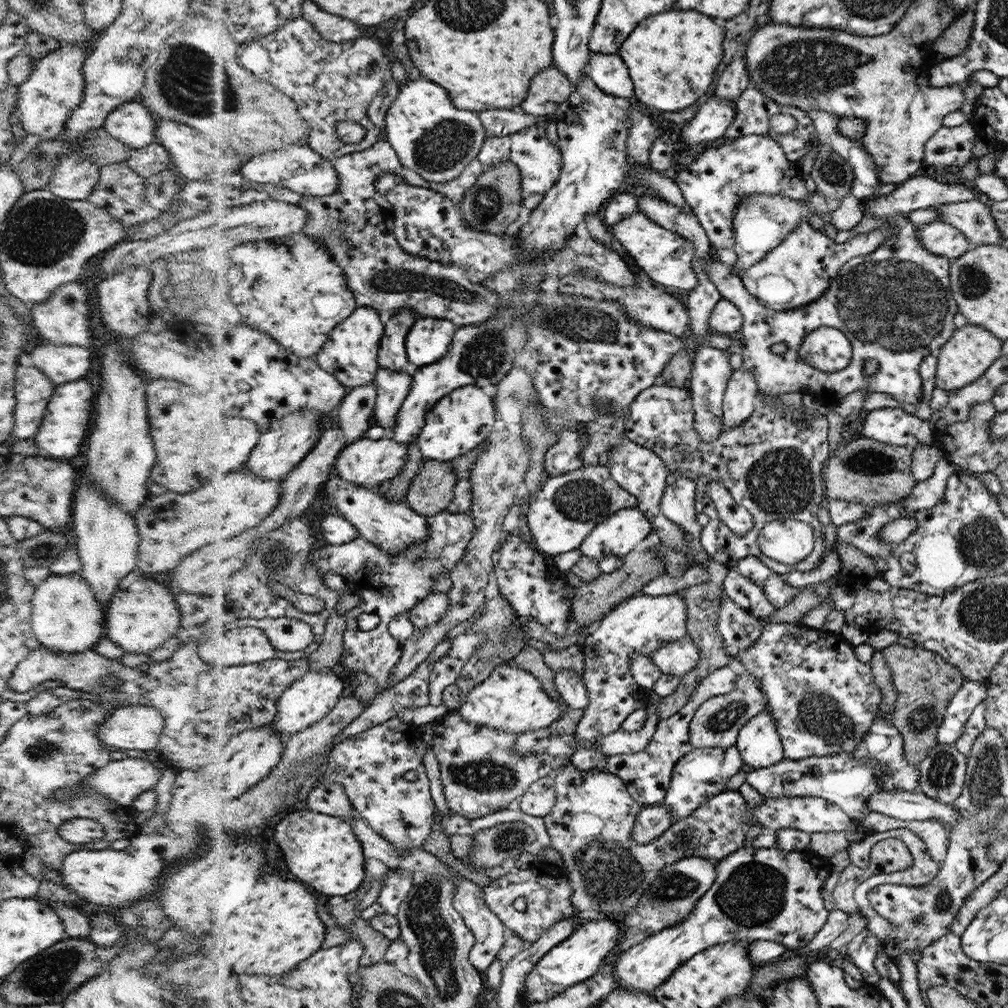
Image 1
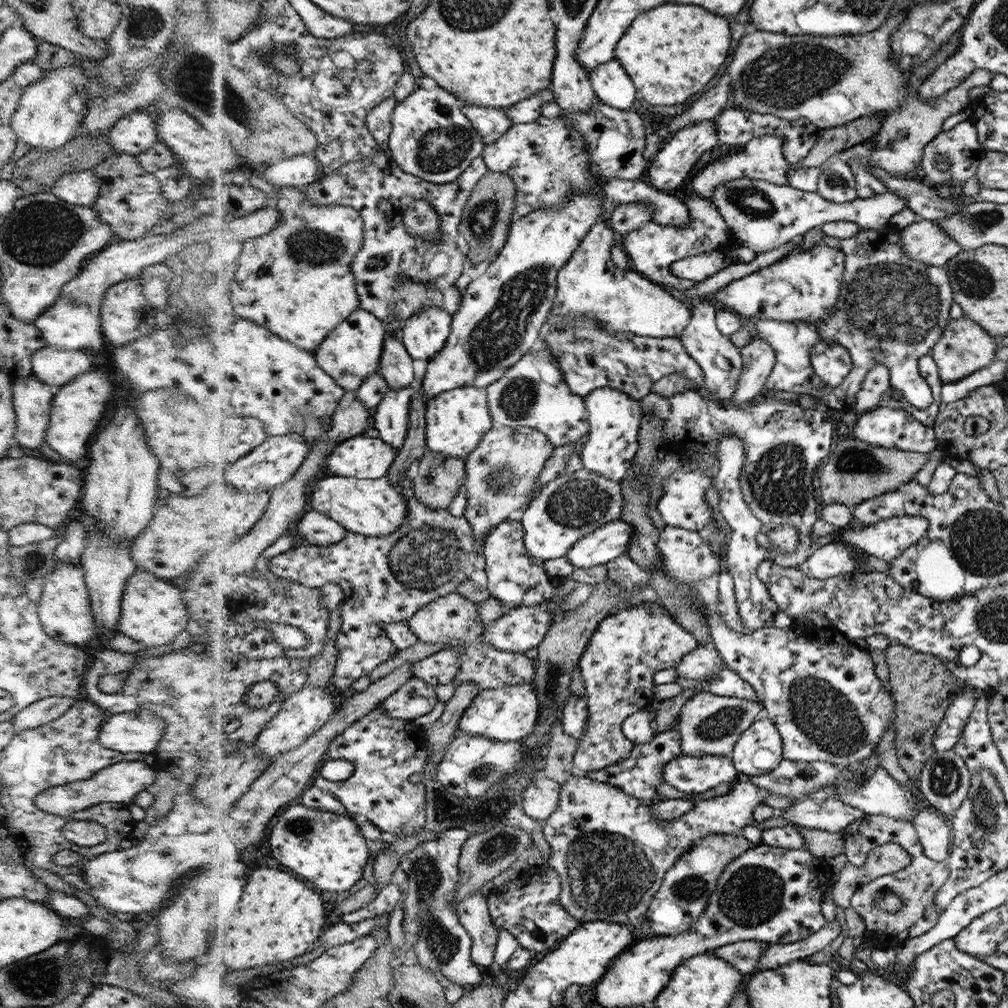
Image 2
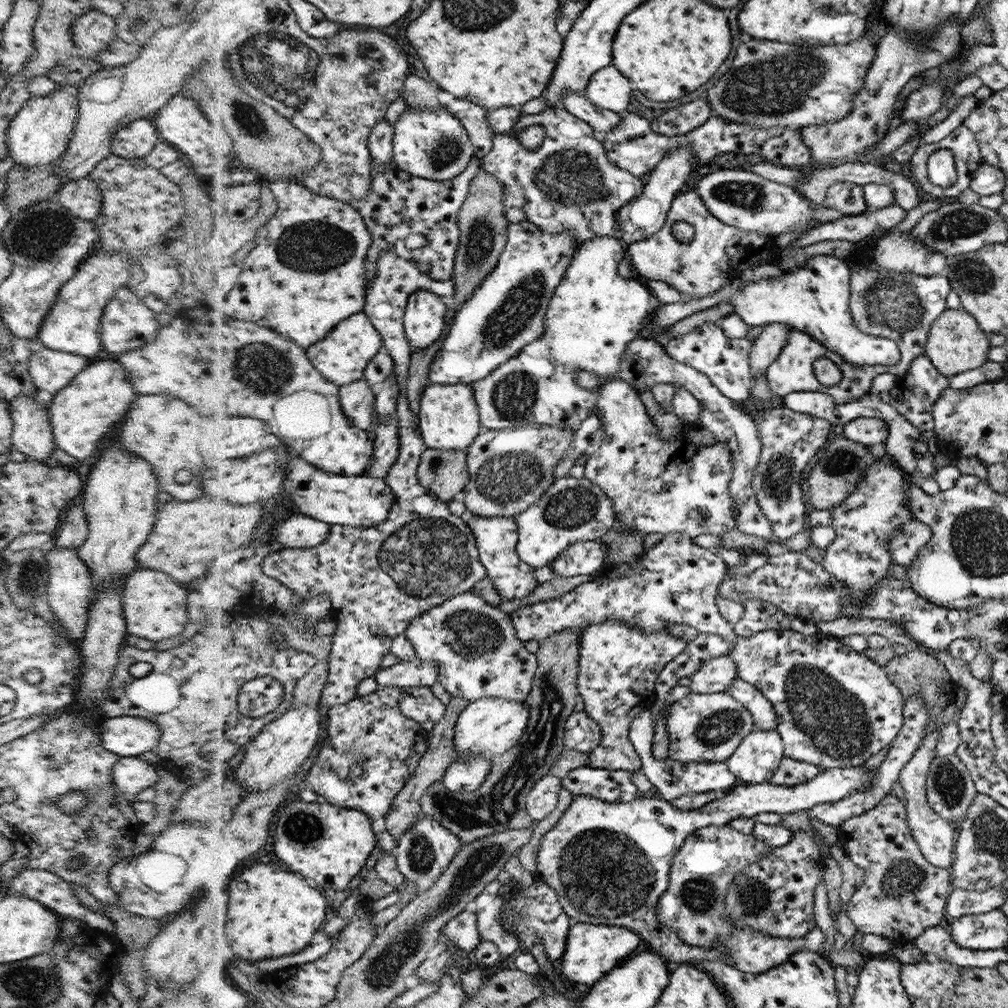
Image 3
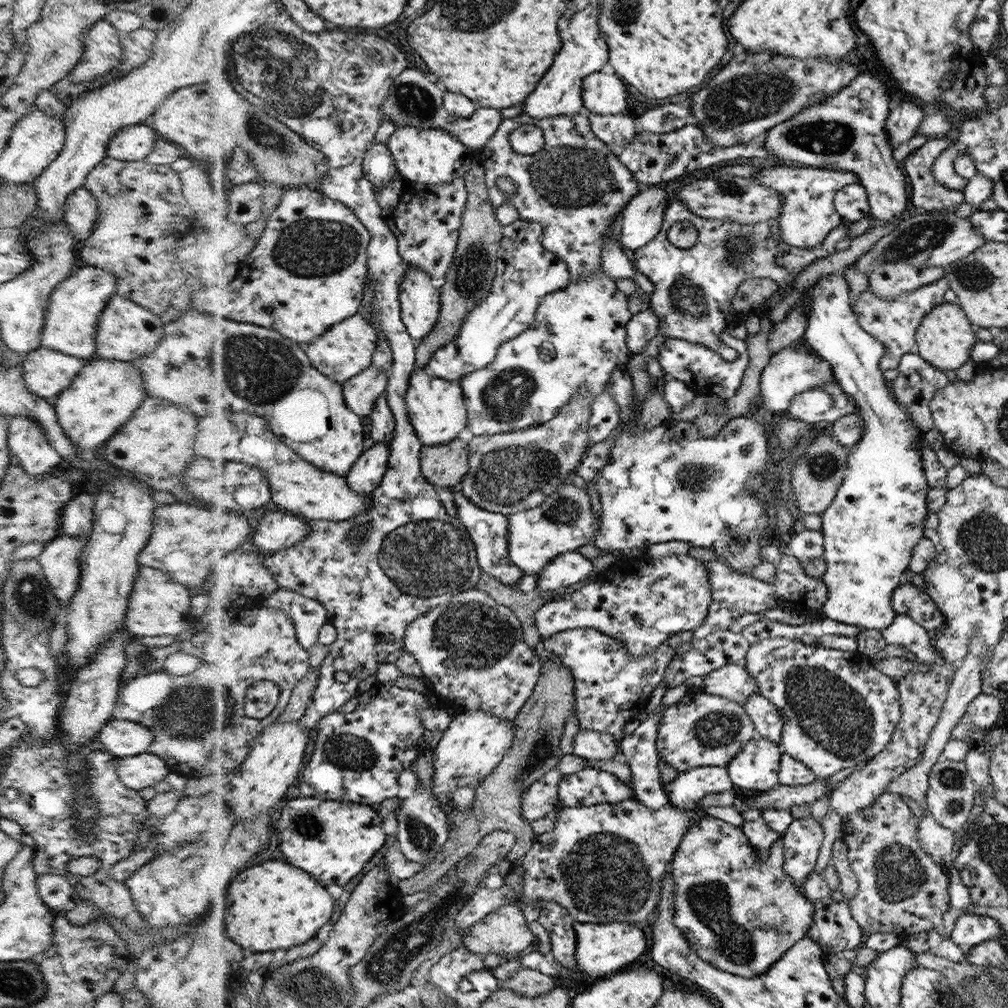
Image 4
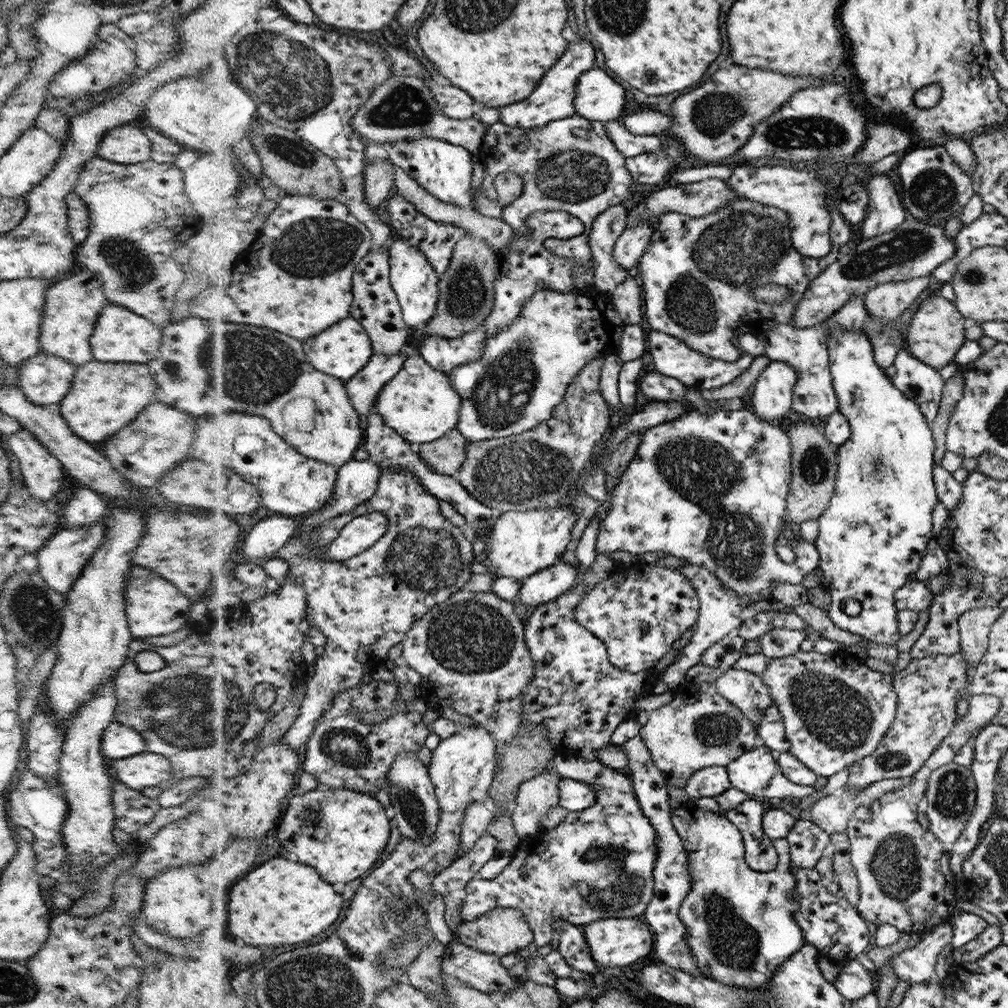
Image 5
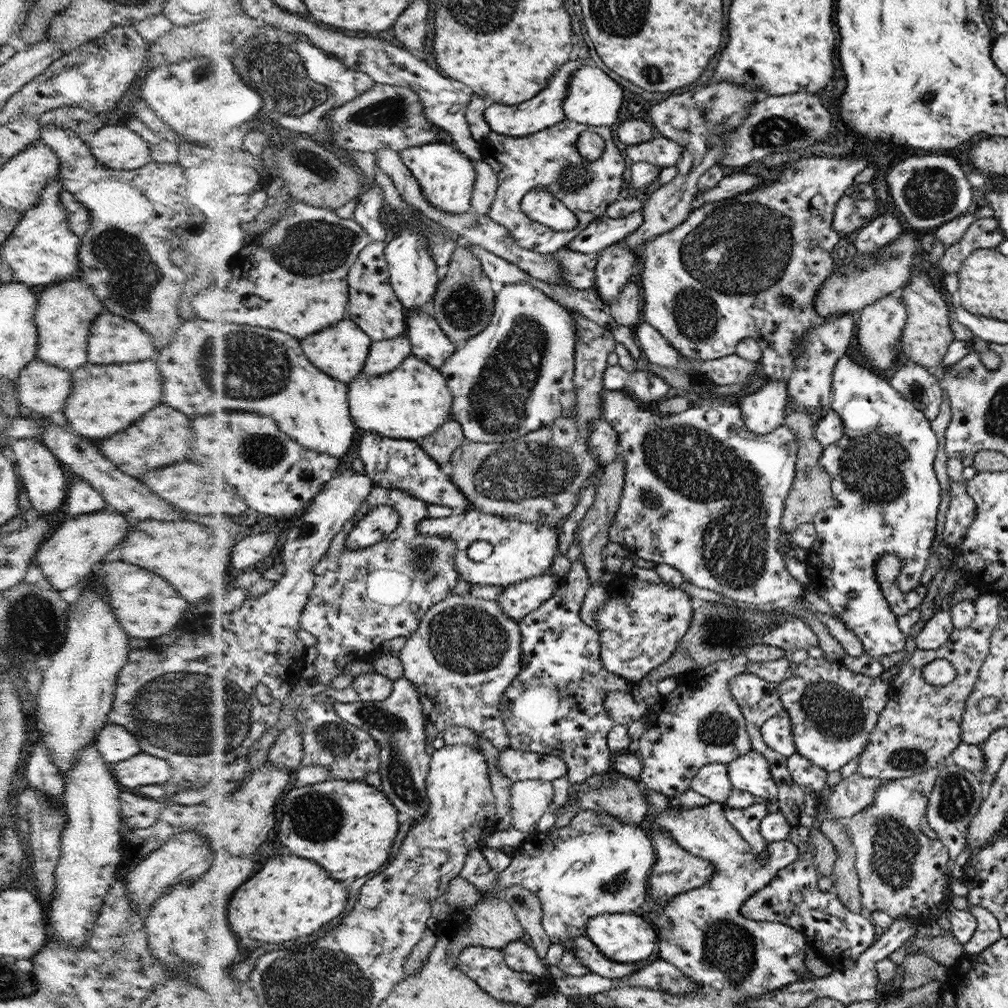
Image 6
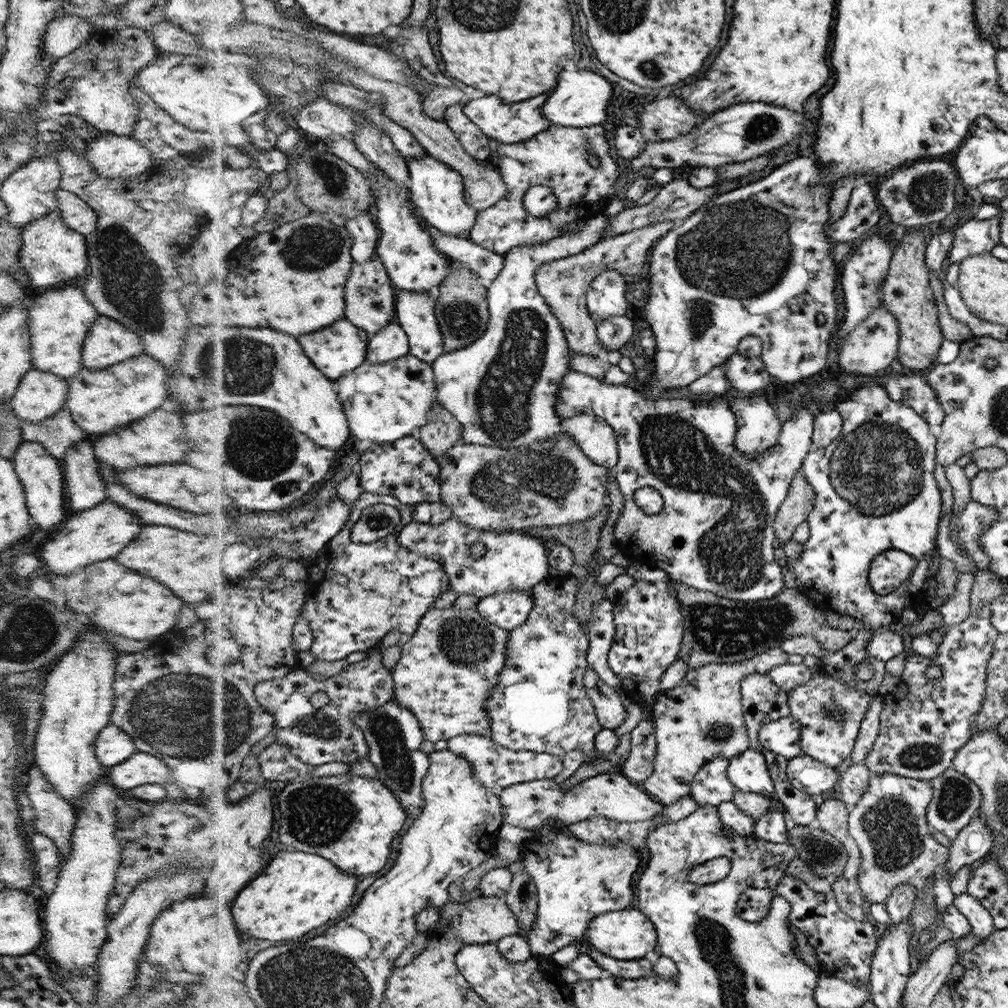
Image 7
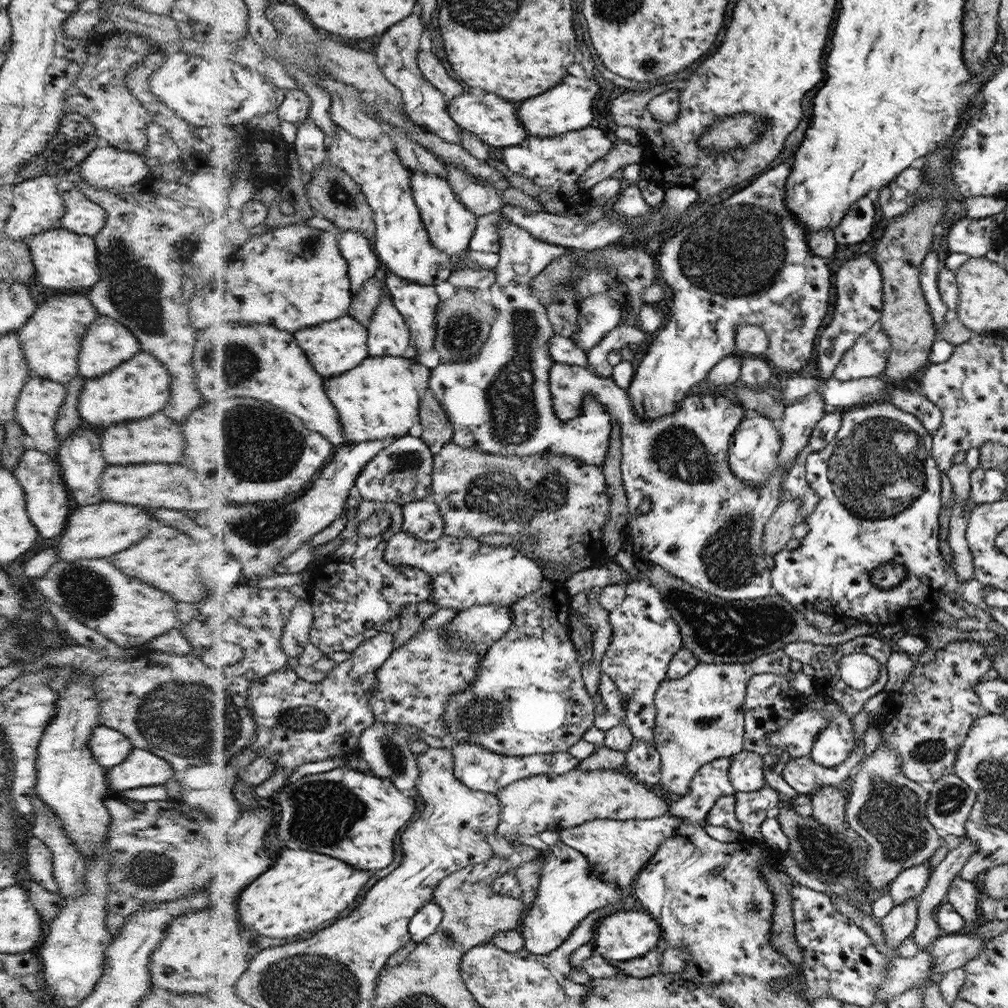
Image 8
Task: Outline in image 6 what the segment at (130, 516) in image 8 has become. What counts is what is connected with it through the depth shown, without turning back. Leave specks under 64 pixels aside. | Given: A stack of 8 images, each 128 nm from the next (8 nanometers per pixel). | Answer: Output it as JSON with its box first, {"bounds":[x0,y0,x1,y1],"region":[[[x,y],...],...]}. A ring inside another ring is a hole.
{"bounds":[34,508,130,592],"region":[[[106,508],[76,518],[66,518],[66,522],[42,542],[34,564],[40,567],[46,580],[58,592],[70,586],[80,585],[89,580],[96,564],[100,564],[109,555],[118,551],[128,535],[128,526],[130,524],[122,513]]]}

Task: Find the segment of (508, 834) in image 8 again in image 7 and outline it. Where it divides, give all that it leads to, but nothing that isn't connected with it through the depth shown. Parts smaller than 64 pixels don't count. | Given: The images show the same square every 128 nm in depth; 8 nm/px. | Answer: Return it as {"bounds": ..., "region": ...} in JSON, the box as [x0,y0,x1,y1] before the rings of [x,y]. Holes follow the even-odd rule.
{"bounds":[498,771,667,831],"region":[[[614,771],[597,774],[570,787],[570,790],[562,790],[560,785],[554,779],[532,780],[499,790],[498,796],[504,806],[504,823],[528,831],[536,830],[548,818],[556,819],[556,822],[562,821],[566,825],[576,824],[592,816],[634,823],[653,819],[667,806],[656,802],[656,799],[652,800],[652,796],[636,786],[636,782],[630,782],[627,776],[614,774]]]}

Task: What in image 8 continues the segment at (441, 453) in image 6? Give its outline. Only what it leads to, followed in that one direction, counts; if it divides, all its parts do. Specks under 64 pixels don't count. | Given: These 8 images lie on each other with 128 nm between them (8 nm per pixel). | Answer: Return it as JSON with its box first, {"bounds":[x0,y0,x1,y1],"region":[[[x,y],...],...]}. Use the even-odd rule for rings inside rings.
{"bounds":[421,388,455,447],"region":[[[431,388],[424,392],[421,406],[421,422],[423,425],[421,438],[430,446],[439,443],[445,447],[453,443],[455,426],[449,412],[437,397]]]}

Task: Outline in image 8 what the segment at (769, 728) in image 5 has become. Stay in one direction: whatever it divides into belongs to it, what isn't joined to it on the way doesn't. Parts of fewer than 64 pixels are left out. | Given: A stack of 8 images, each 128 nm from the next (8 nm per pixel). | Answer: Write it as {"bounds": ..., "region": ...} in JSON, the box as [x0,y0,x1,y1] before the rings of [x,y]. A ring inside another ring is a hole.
{"bounds":[767,709,830,759],"region":[[[820,709],[804,710],[794,716],[785,727],[779,728],[776,732],[771,732],[767,736],[767,741],[776,746],[779,751],[789,753],[794,759],[807,756],[813,750],[814,739],[817,738],[821,730],[824,730],[830,724],[830,721],[829,716]]]}

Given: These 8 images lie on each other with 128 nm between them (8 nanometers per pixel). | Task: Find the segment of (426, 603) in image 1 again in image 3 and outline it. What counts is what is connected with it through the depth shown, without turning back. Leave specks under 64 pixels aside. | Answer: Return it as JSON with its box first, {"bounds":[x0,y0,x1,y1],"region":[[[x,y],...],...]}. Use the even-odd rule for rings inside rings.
{"bounds":[407,592,539,702],"region":[[[472,592],[462,593],[444,604],[419,616],[407,630],[407,637],[416,647],[416,652],[424,660],[437,660],[440,665],[439,682],[453,697],[474,702],[481,698],[502,698],[523,702],[533,690],[539,662],[518,638],[510,613],[504,613]]]}

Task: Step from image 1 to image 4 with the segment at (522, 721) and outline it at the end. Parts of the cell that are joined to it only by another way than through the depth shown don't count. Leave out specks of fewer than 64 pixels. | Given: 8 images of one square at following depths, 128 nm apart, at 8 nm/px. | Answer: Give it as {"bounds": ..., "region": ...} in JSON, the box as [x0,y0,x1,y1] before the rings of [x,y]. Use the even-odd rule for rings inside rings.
{"bounds":[435,709,516,817],"region":[[[484,709],[462,711],[455,717],[452,726],[444,732],[435,751],[436,795],[446,804],[446,811],[452,817],[452,800],[454,791],[460,786],[478,785],[499,766],[510,750],[516,737],[516,723],[509,718],[494,716],[493,711]]]}

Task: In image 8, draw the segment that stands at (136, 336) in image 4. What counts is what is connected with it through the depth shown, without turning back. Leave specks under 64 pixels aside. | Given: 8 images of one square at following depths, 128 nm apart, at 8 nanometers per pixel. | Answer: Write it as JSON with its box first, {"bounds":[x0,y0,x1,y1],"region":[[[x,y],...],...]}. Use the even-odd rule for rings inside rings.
{"bounds":[79,315,141,378],"region":[[[100,315],[84,334],[79,375],[84,378],[98,378],[141,351],[136,336],[126,326]]]}

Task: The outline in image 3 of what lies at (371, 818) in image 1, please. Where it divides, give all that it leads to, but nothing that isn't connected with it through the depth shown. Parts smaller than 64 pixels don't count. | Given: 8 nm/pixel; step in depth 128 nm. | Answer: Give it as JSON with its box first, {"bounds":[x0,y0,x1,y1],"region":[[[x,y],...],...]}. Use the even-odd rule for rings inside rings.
{"bounds":[305,687,429,820],"region":[[[379,687],[377,691],[358,696],[348,704],[336,706],[327,711],[325,741],[317,759],[310,762],[305,785],[320,794],[323,801],[337,806],[360,810],[372,820],[386,818],[394,812],[394,803],[405,790],[412,774],[429,750],[429,731],[413,717],[406,716],[401,700],[404,689],[400,687]]]}

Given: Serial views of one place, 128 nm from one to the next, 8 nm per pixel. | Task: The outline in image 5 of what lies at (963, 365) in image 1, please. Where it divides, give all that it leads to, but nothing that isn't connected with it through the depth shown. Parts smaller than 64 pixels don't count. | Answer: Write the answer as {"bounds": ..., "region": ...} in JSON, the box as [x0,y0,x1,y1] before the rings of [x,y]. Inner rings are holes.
{"bounds":[907,295,966,369],"region":[[[931,295],[922,302],[908,327],[907,351],[924,364],[940,369],[955,363],[958,351],[966,342],[966,318],[946,298]]]}

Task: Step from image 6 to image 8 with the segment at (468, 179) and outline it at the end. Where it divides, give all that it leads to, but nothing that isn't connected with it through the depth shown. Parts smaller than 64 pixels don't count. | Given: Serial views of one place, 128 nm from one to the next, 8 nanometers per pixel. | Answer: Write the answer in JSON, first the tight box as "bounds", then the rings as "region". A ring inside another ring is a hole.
{"bounds":[413,172,477,262],"region":[[[413,172],[414,196],[421,208],[426,226],[429,228],[433,243],[447,252],[459,262],[464,252],[469,248],[477,228],[477,215],[466,208],[451,181],[445,176],[429,174],[428,172]]]}

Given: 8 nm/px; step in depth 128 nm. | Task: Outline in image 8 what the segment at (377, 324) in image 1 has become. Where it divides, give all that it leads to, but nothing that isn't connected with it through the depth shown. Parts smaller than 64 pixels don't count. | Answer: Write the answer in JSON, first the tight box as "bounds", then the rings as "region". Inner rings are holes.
{"bounds":[296,315,370,378],"region":[[[352,315],[344,316],[336,322],[326,322],[318,327],[306,328],[296,334],[302,348],[306,348],[306,354],[310,360],[314,360],[314,367],[324,378],[334,378],[346,375],[348,372],[361,366],[366,359],[370,358],[369,351],[369,328],[362,324]]]}

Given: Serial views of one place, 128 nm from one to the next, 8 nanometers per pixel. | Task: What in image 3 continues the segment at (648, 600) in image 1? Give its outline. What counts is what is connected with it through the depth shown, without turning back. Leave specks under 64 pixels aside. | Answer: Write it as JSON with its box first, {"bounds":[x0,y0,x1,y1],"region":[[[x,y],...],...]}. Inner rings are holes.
{"bounds":[577,620,686,771],"region":[[[610,620],[588,625],[585,628],[580,642],[580,678],[578,678],[577,688],[584,702],[584,711],[598,723],[603,734],[602,742],[588,754],[589,767],[623,771],[639,770],[642,761],[629,737],[630,723],[646,716],[658,701],[655,691],[657,678],[671,658],[676,658],[680,652],[684,652],[686,645],[686,640],[674,636],[666,628],[645,634],[641,632],[641,628]]]}

